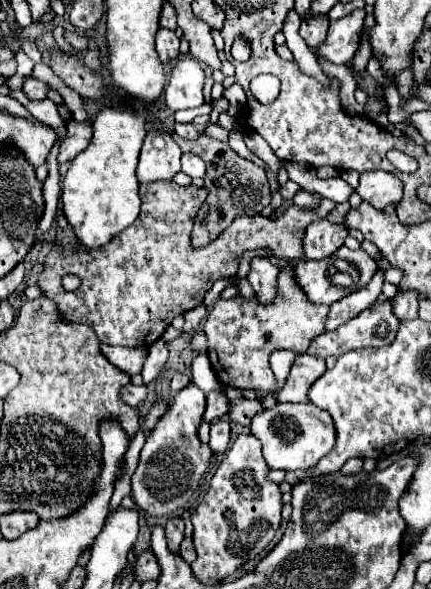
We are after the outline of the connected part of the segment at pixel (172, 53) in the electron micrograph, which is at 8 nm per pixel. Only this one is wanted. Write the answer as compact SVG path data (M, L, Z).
M159 29L157 33L157 53L163 63L171 63L179 57L179 37L171 29Z

